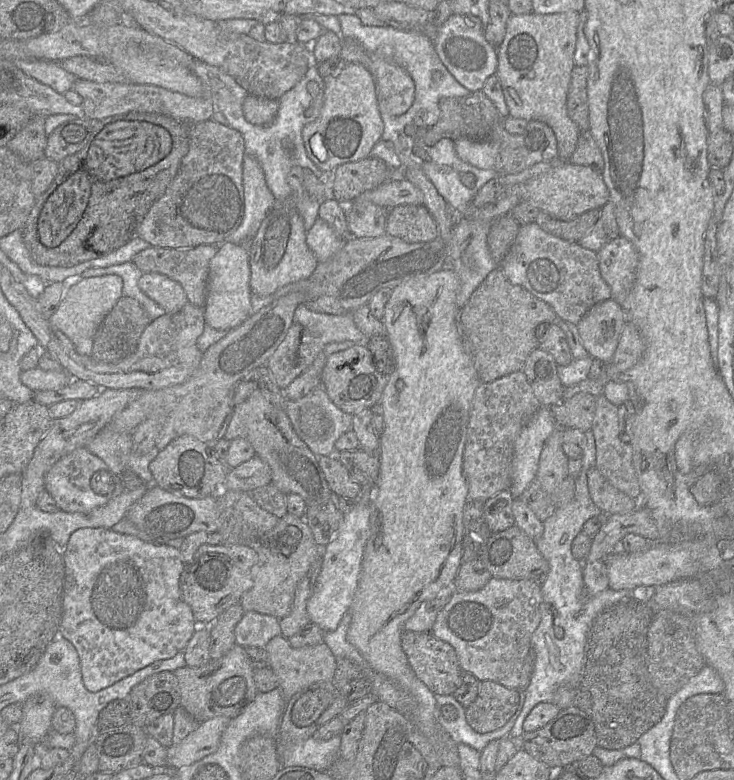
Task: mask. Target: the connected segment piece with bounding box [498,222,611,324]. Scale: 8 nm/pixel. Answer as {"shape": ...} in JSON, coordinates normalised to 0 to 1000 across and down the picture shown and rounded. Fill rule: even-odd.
{"shape":[[[730,285],[708,291],[700,312],[678,344],[699,365],[710,367],[748,390],[762,408],[781,415],[787,415],[809,391],[832,383],[831,368],[817,351],[813,324],[794,318],[786,310],[770,309],[743,297]]]}

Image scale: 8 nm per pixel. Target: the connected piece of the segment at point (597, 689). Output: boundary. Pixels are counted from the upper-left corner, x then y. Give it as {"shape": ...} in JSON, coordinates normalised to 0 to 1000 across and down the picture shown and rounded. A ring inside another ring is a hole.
{"shape":[[[856,768],[822,782],[804,801],[797,831],[797,854],[783,904],[807,923],[815,958],[847,962],[866,953],[877,940],[901,924],[907,913],[913,894],[890,878],[883,860],[881,809],[891,788],[879,771]]]}

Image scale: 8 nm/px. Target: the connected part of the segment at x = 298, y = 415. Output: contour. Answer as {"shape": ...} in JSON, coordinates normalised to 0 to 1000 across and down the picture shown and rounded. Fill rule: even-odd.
{"shape":[[[433,495],[405,513],[390,513],[388,528],[406,560],[431,585],[459,583],[456,568],[470,554],[480,551],[481,532],[467,528]]]}

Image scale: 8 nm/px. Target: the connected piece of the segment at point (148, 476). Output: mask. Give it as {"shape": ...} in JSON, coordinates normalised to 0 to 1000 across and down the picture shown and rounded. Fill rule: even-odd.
{"shape":[[[139,550],[119,569],[117,576],[139,588],[155,608],[165,612],[168,605],[178,604],[188,609],[198,619],[210,621],[210,613],[203,601],[203,595],[213,586],[217,577],[210,574],[200,582],[189,585],[181,579],[180,569],[180,555],[158,555]]]}

